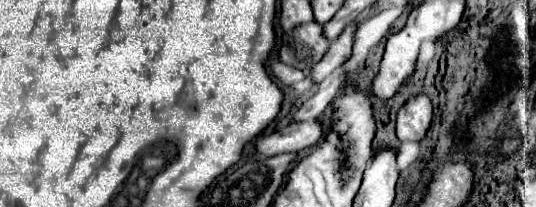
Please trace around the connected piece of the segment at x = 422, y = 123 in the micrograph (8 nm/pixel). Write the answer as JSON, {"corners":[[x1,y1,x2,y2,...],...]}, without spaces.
{"corners":[[426,95,412,97,400,111,396,119,396,135,400,141,422,141,430,127,432,103]]}

